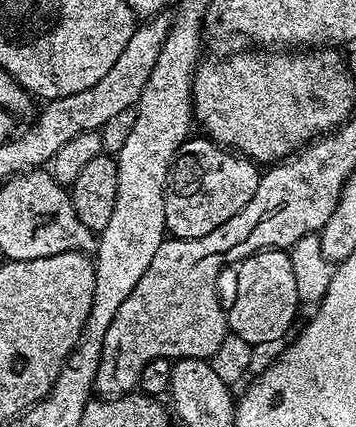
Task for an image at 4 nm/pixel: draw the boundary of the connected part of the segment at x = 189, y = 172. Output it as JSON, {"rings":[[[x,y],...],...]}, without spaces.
{"rings":[[[190,137],[179,148],[176,160],[169,169],[167,188],[165,189],[165,228],[175,238],[198,238],[207,236],[207,232],[215,232],[219,224],[227,224],[235,212],[243,212],[255,196],[255,188],[259,188],[262,171],[258,163],[252,162],[245,155],[236,153],[226,147],[217,145],[208,137]]]}

